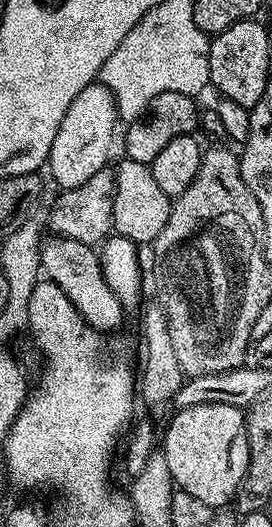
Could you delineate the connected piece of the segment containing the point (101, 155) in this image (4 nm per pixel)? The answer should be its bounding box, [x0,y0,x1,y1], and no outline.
[47,82,118,189]

